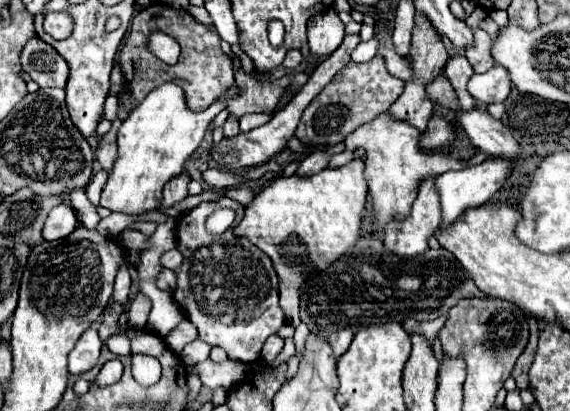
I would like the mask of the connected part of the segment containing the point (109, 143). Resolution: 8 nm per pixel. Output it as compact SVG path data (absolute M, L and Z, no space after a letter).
M113 121L111 123L111 129L101 137L99 141L99 147L97 147L97 161L101 163L101 167L105 171L111 171L115 159L117 159L117 131L121 127L121 121Z

